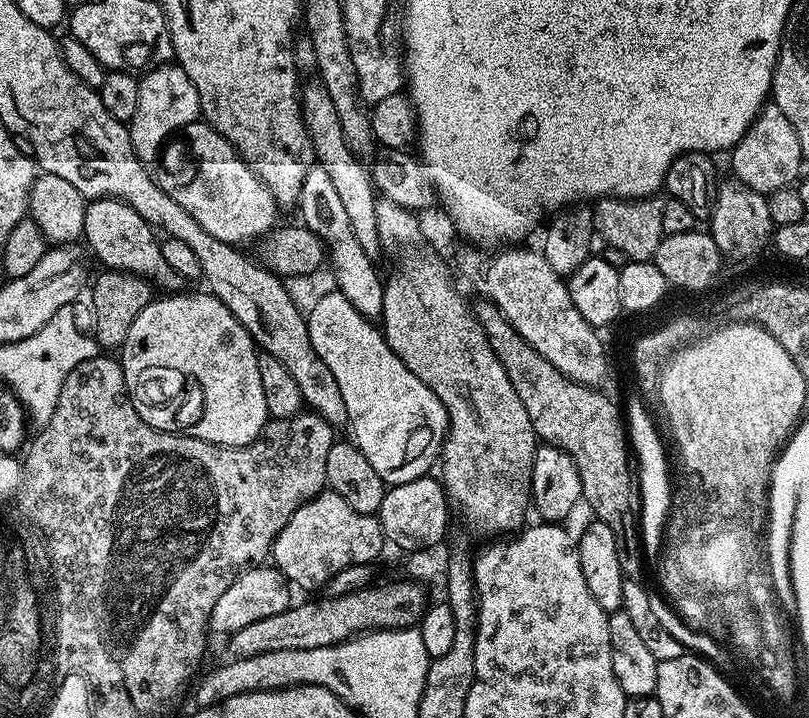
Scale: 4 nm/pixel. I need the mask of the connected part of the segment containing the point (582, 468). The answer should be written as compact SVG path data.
M481 299L479 301L480 305L477 303L475 305L474 311L476 313L476 317L478 318L478 322L482 326L482 330L486 330L486 338L490 342L490 346L494 350L494 354L498 354L498 362L502 362L502 366L506 370L506 378L510 378L510 386L514 386L515 392L518 394L518 398L522 398L522 406L526 406L526 414L530 414L530 422L534 426L534 430L536 431L537 437L543 443L546 444L555 444L557 448L561 448L562 450L566 450L570 454L570 458L574 458L574 462L578 466L578 478L582 478L582 500L586 505L589 504L592 507L592 516L597 520L601 520L602 522L606 522L606 526L610 526L610 530L614 530L614 538L618 542L618 562L622 562L622 570L624 571L625 577L628 578L636 578L641 574L640 572L640 556L642 557L642 545L641 545L641 528L639 523L634 522L634 516L632 520L632 502L634 506L634 472L631 468L628 469L628 456L630 457L630 441L628 436L626 435L626 424L622 419L621 409L618 407L616 409L616 404L611 400L608 396L603 396L602 391L593 390L591 387L582 384L576 384L570 378L566 376L564 373L560 373L554 366L550 364L534 348L534 346L530 345L526 342L525 338L522 338L520 334L518 334L517 330L506 320L506 318L502 314L502 310L498 308L496 304L493 304L488 299Z

